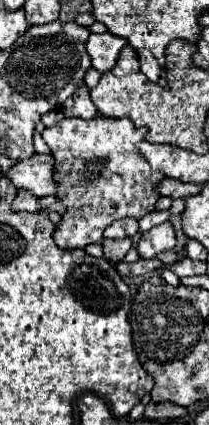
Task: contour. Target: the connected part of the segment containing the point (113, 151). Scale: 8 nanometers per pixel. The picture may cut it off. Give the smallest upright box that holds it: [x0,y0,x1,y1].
[41,118,165,250]

